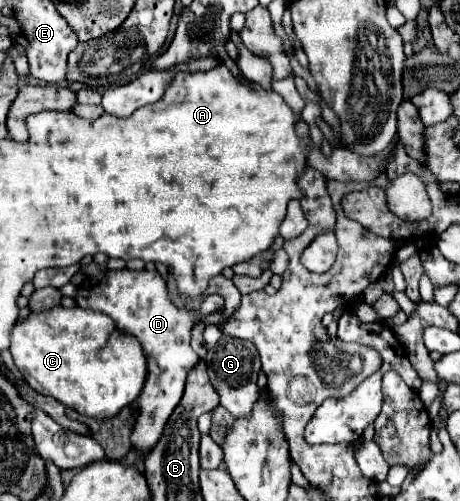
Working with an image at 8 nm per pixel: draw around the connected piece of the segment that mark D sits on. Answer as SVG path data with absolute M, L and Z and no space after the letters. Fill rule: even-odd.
M121 269L121 271L103 271L97 277L85 279L77 287L75 303L77 307L83 307L83 309L107 313L117 325L121 325L123 331L135 335L143 345L147 365L149 365L149 375L147 375L143 393L137 399L141 413L137 417L131 443L135 445L135 449L145 453L159 441L165 421L169 419L169 415L173 413L173 409L179 405L183 397L187 373L199 361L197 353L189 345L191 329L197 323L197 315L203 317L205 313L215 313L223 305L223 301L217 295L207 295L199 309L175 307L167 295L167 283L157 273L157 269L153 271Z

